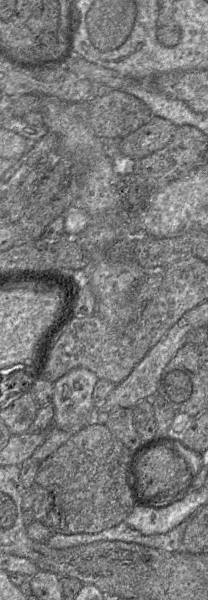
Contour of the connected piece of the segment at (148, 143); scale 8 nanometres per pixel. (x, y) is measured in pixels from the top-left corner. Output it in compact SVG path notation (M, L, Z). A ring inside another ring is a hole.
M161 117L153 118L135 132L119 140L122 155L136 160L164 148L173 138L178 126Z

